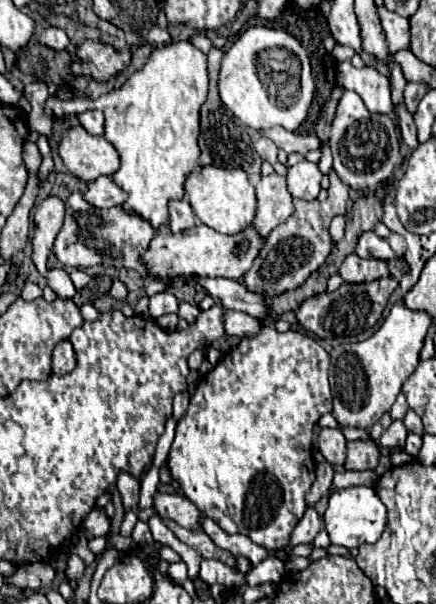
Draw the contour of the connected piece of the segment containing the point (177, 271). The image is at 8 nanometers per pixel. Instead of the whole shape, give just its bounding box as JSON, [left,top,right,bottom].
[142,225,262,281]

